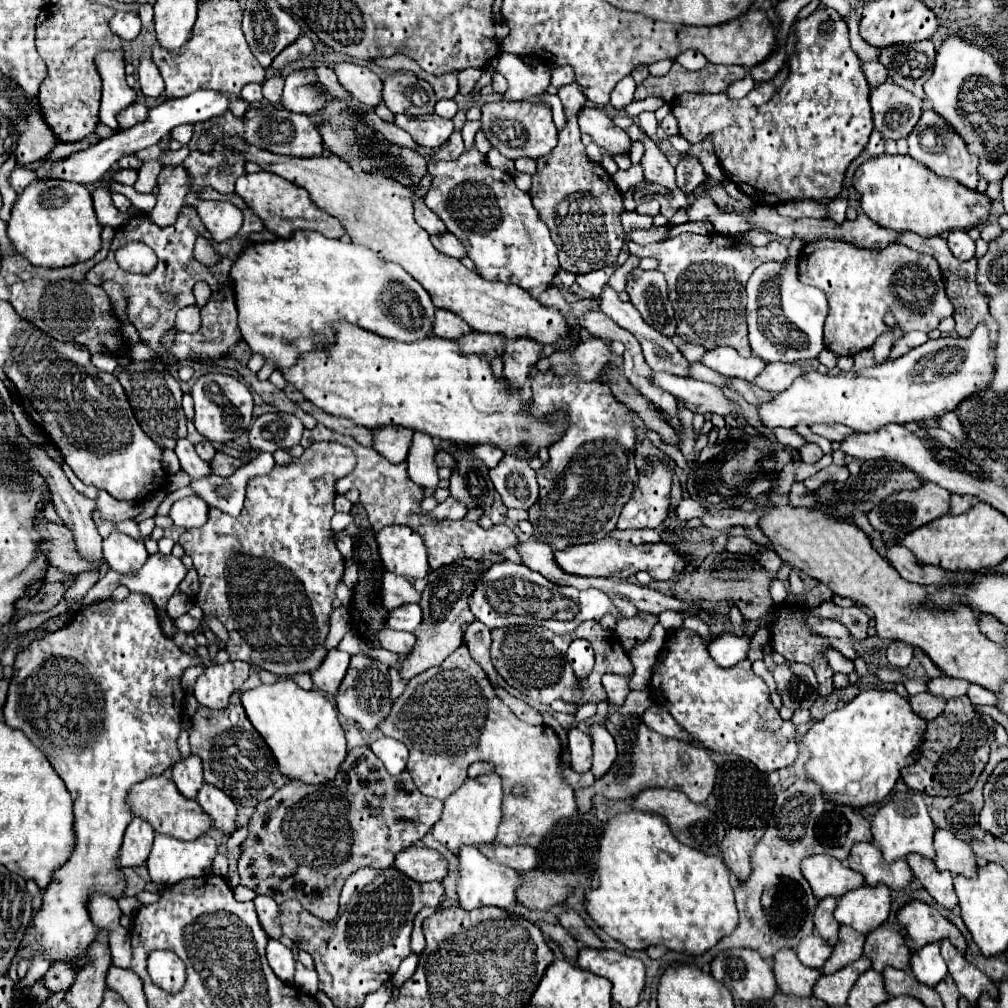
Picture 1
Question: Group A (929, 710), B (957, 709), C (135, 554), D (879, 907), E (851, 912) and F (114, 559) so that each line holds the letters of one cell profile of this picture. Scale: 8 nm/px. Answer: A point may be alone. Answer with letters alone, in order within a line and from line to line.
A
B
C F
D E

